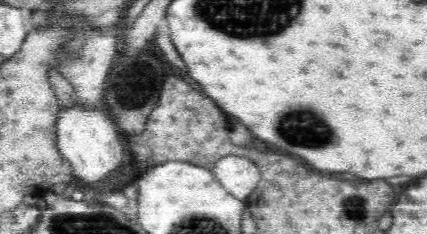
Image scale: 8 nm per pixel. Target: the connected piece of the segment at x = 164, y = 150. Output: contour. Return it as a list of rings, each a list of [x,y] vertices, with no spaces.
[[[170,74],[164,77],[158,105],[146,121],[143,136],[137,140],[128,139],[128,148],[139,173],[164,160],[188,160],[212,170],[222,155],[232,152],[228,135],[232,126],[229,114],[189,78]]]

